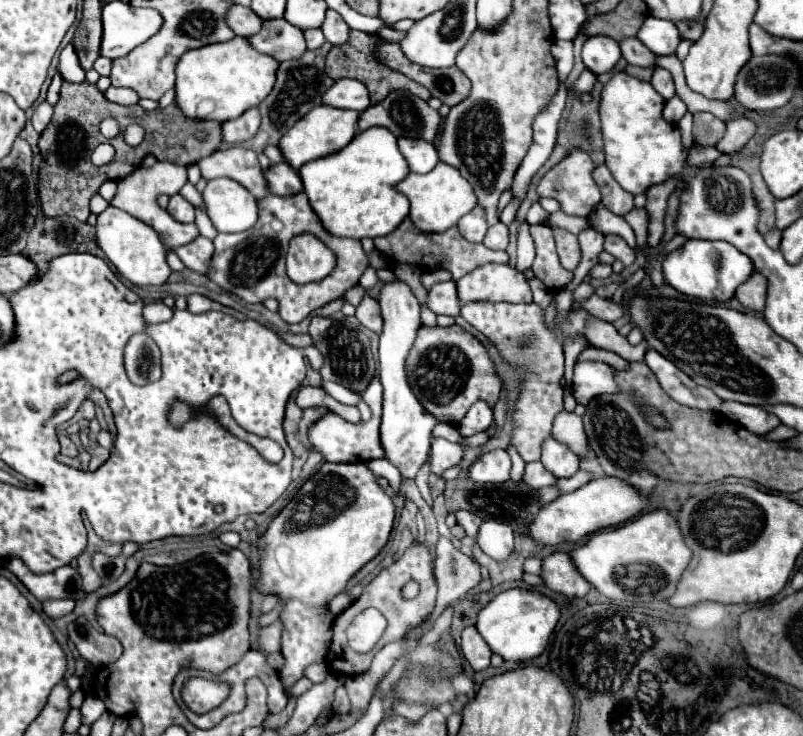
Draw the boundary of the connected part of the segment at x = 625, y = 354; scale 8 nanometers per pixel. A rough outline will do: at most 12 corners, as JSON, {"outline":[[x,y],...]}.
{"outline":[[587,319],[593,347],[613,351],[629,363],[643,361],[647,343],[635,347],[611,323]]}

